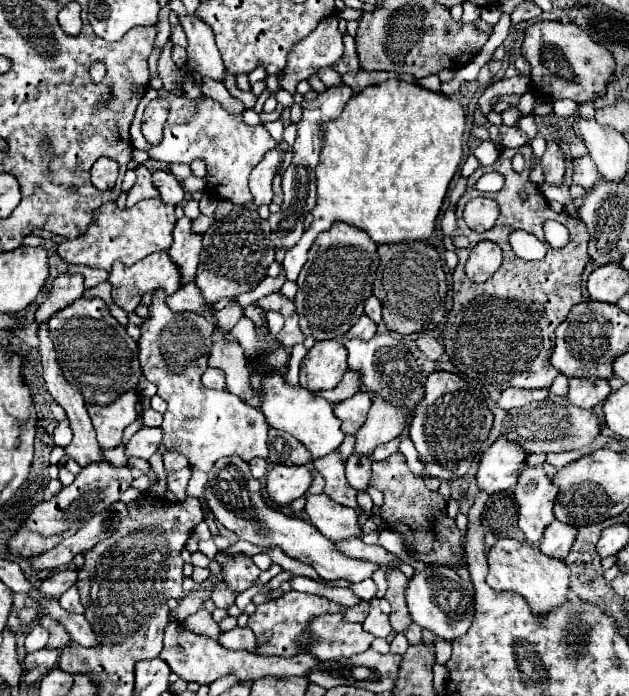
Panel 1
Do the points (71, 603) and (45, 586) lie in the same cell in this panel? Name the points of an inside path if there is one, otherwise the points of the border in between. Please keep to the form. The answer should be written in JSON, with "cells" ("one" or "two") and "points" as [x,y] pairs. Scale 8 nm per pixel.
{"cells":"two","points":[[58,600],[60,600],[62,593],[68,591],[70,587],[75,586]]}

